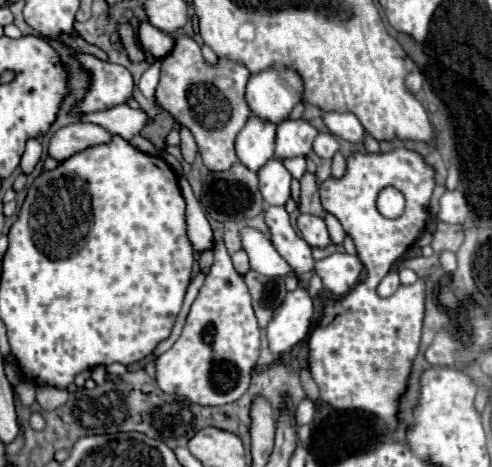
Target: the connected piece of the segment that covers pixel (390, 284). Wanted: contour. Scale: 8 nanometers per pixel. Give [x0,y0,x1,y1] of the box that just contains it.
[377,272,399,298]

